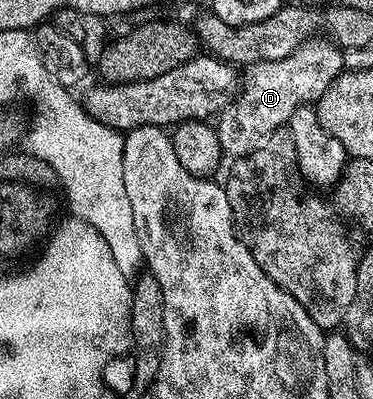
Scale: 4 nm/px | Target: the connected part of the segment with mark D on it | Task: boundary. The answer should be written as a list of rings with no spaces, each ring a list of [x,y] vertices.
[[[315,37],[288,57],[280,57],[280,61],[253,64],[250,80],[245,80],[238,98],[226,108],[222,124],[217,124],[223,152],[234,159],[244,158],[268,137],[283,130],[296,109],[313,104],[338,80],[344,70],[342,53],[343,48],[337,43]]]

